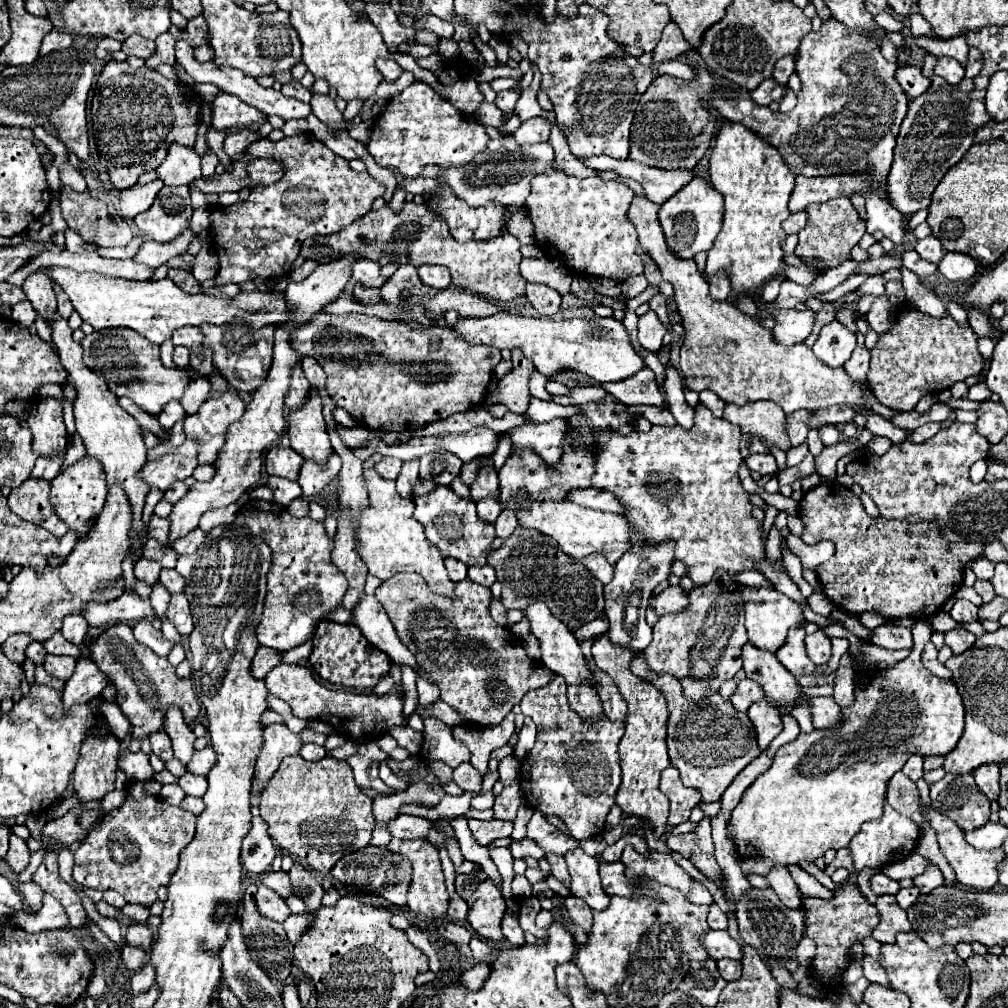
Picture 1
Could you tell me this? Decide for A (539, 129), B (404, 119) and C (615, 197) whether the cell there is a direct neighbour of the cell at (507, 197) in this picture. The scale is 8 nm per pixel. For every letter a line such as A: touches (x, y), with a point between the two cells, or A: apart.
A: touches (527, 144)
B: touches (439, 165)
C: touches (531, 180)

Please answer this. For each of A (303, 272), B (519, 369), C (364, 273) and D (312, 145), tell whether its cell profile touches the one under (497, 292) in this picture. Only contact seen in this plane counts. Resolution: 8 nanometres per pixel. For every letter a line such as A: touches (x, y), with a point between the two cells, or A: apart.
A: touches (313, 259)
B: apart
C: touches (371, 261)
D: touches (333, 232)

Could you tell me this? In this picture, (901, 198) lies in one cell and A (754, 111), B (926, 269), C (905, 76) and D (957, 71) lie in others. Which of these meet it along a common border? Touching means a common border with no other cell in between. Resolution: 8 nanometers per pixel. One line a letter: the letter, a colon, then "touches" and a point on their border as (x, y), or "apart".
A: touches (896, 139)
B: apart
C: touches (924, 91)
D: touches (944, 79)

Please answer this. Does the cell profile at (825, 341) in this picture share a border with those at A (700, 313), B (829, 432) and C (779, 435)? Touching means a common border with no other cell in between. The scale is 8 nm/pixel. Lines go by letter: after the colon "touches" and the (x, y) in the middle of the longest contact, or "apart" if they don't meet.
A: touches (823, 362)
B: apart
C: apart

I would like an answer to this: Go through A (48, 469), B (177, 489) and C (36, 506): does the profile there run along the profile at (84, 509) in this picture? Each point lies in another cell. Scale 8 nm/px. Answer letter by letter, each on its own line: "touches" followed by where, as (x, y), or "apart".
A: touches (55, 476)
B: apart
C: touches (55, 511)

